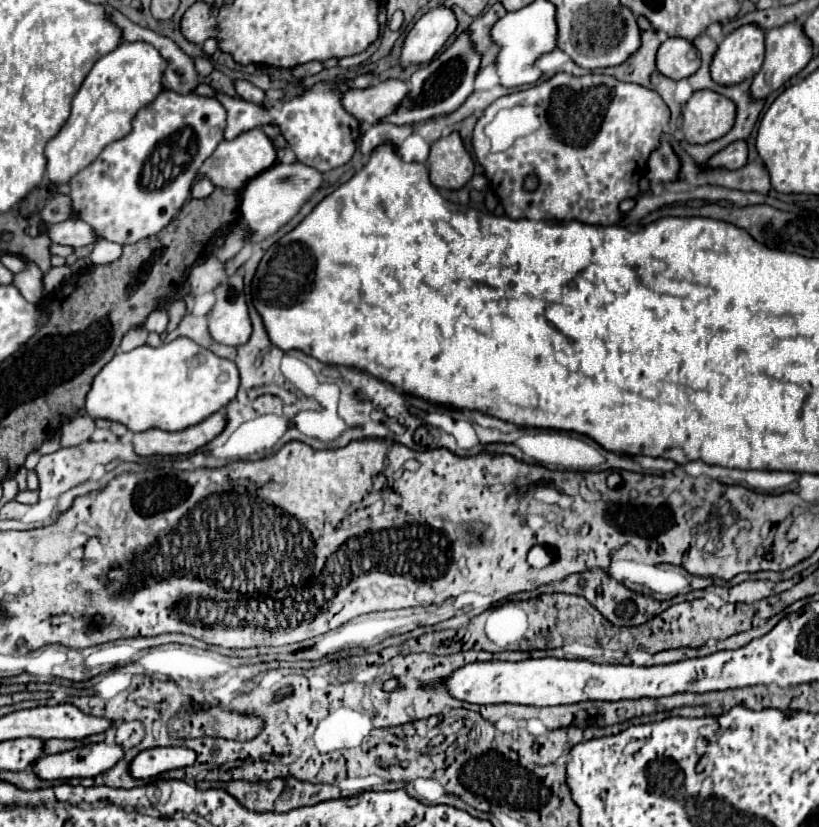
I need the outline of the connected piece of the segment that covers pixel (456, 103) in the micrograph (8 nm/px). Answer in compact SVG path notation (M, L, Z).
M461 33L453 41L453 45L443 49L439 55L435 55L431 59L431 63L425 65L425 69L417 69L411 75L411 79L407 83L409 93L405 95L401 105L397 105L397 109L389 117L383 117L381 121L393 123L393 125L415 125L421 121L451 115L473 93L473 81L475 81L475 73L479 69L479 63L481 63L481 57L473 51L469 35Z

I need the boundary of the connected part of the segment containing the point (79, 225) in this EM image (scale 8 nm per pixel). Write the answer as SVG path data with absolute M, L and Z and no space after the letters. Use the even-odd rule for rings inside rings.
M71 217L63 223L57 223L57 225L49 225L47 227L47 233L51 237L53 243L61 243L61 245L73 245L73 247L83 247L83 245L91 245L99 239L99 235L95 233L95 229L77 219L77 217Z

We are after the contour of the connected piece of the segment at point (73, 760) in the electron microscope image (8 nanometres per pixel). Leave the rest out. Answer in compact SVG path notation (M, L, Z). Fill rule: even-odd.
M91 743L71 751L41 755L41 761L31 765L43 781L71 779L71 777L95 777L111 769L123 757L123 747L115 743Z

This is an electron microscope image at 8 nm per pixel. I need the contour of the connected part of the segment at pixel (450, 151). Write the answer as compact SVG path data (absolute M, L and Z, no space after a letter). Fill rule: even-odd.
M455 131L431 145L427 167L437 189L461 189L473 177L473 159Z

